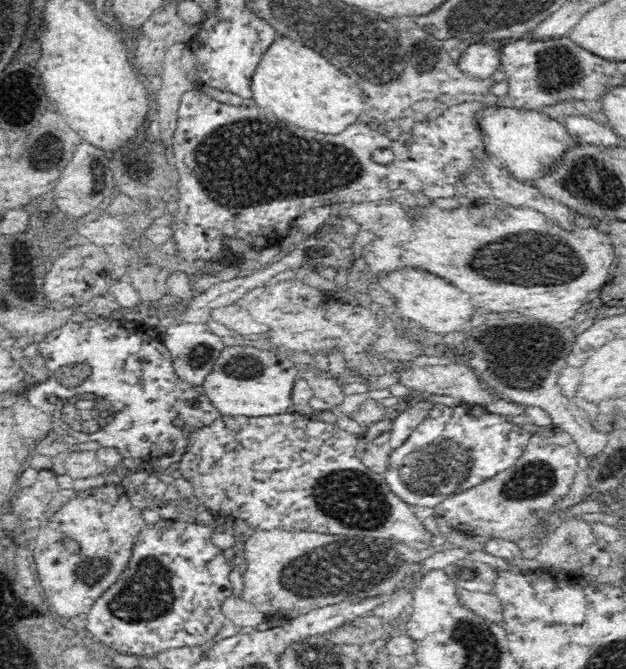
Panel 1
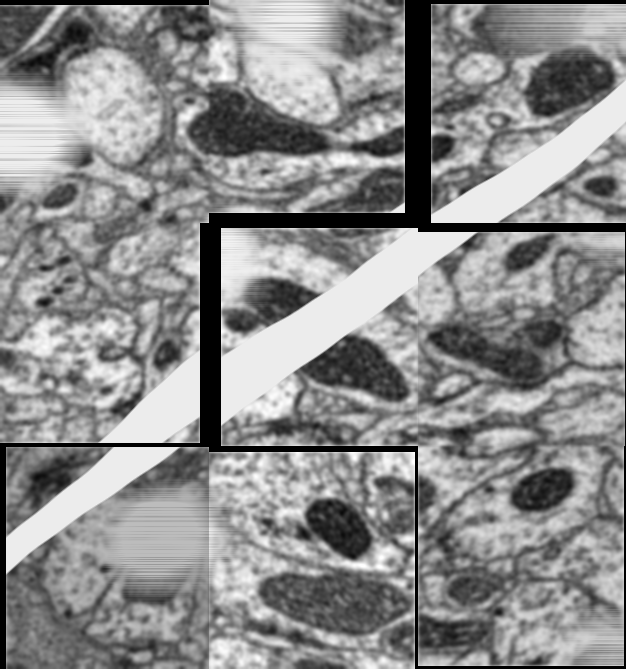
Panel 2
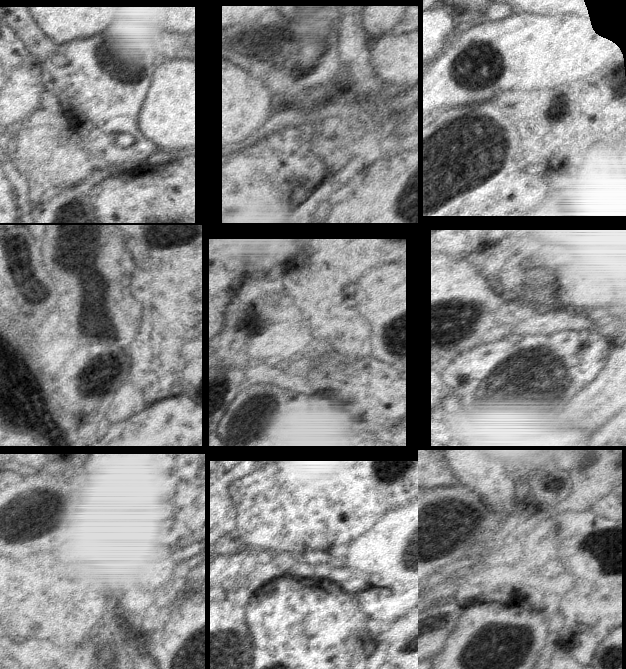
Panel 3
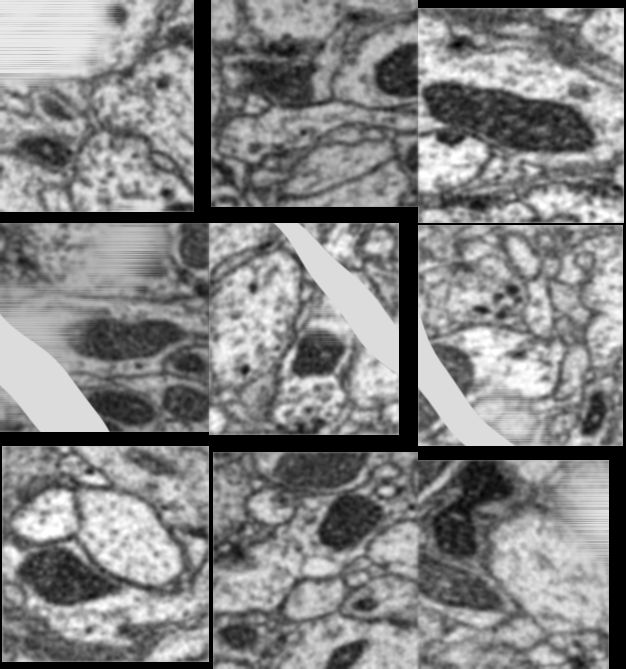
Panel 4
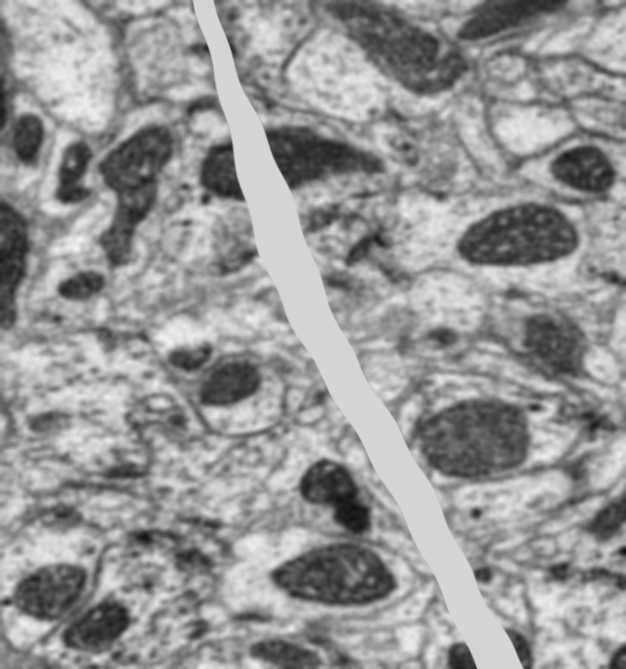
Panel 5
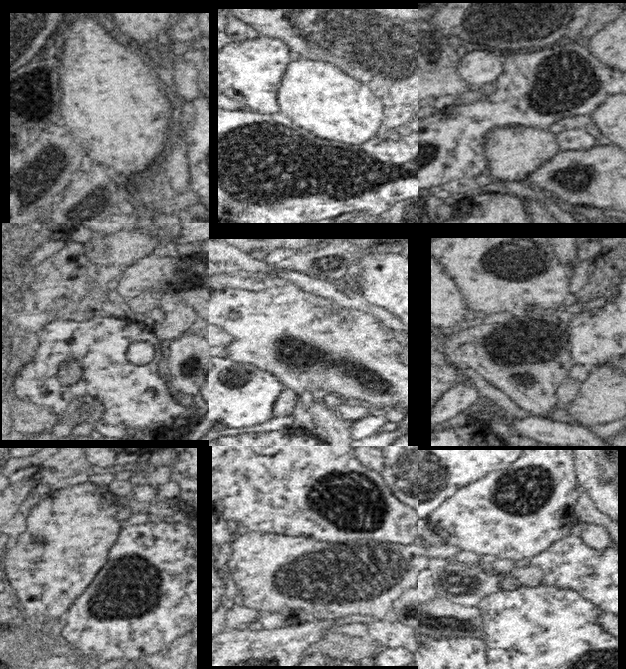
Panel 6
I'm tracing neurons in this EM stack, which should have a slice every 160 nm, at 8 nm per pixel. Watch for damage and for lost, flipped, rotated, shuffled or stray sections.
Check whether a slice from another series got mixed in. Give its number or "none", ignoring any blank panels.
none

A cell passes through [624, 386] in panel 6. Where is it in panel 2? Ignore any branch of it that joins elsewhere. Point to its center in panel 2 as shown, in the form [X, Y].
[601, 416]

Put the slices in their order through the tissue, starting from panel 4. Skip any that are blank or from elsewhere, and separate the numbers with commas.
4, 2, 6, 1, 5, 3

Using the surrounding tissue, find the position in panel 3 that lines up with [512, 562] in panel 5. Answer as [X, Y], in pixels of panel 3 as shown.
[581, 468]

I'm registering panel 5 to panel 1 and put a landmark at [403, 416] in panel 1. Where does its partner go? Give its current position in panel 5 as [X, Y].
[410, 387]

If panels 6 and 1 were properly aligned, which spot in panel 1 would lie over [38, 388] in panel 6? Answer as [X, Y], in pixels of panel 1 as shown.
[40, 394]

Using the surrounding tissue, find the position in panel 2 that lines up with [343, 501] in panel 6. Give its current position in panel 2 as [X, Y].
[340, 528]

